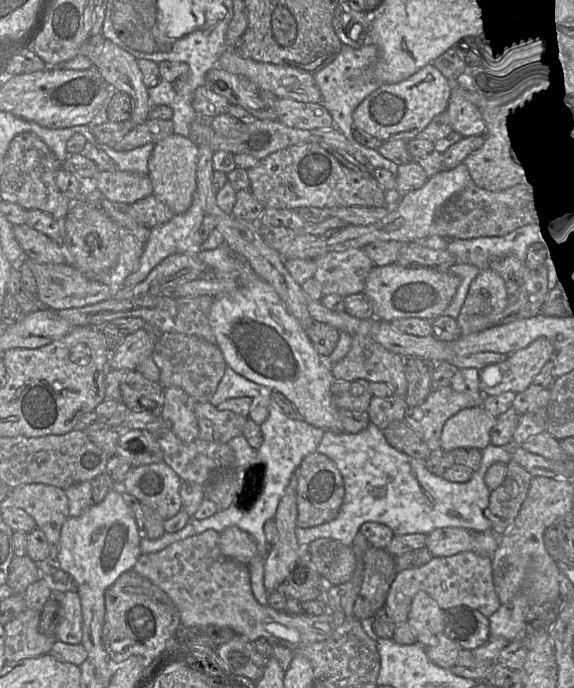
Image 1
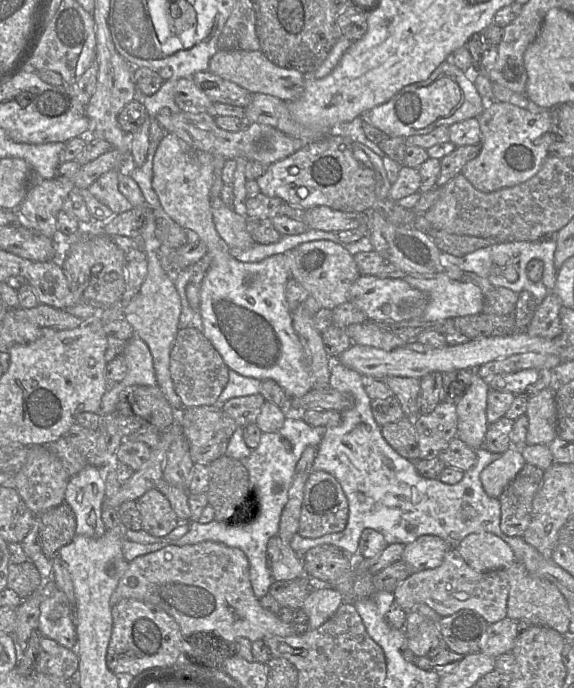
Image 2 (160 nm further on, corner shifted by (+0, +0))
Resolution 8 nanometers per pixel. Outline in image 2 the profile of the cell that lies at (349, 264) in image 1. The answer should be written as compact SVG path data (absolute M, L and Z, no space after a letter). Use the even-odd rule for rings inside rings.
M315 240L304 242L292 250L291 278L299 282L321 308L333 310L349 301L349 289L359 277L354 256L341 244Z

